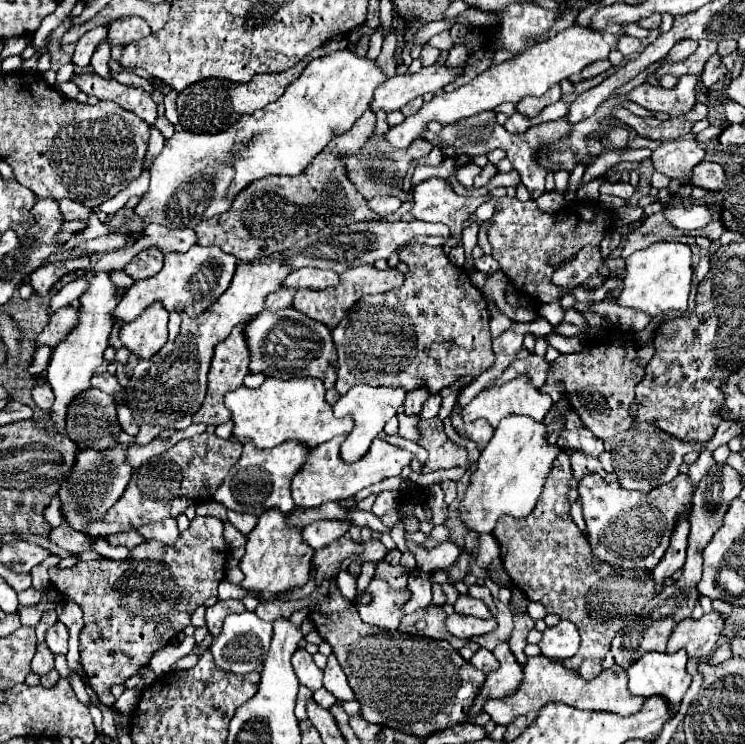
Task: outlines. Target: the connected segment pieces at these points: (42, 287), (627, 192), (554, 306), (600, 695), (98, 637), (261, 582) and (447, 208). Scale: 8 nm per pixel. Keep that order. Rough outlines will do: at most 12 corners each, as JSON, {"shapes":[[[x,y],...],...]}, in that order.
{"shapes":[[[90,258],[60,260],[30,274],[38,296],[46,296],[64,274],[88,272]],[[602,184],[600,194],[614,194],[630,200],[632,184]],[[558,300],[538,304],[542,314],[552,326],[564,318],[564,308]],[[546,656],[528,658],[518,690],[488,698],[484,712],[508,726],[562,702],[628,716],[644,698],[620,666],[582,680]],[[222,520],[52,566],[106,706],[218,594]],[[280,510],[260,514],[240,586],[280,600],[310,578],[314,550]],[[442,178],[412,188],[416,220],[442,222],[462,232],[472,212],[500,187],[482,198],[458,196]]]}

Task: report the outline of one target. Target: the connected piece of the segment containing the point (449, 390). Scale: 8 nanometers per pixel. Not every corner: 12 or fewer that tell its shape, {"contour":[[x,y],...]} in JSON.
{"contour":[[470,376],[458,378],[454,384],[440,390],[442,408],[438,418],[452,412],[458,394],[472,382]]}

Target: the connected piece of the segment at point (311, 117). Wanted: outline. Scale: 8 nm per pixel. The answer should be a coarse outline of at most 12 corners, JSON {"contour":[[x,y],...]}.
{"contour":[[312,60],[220,134],[176,132],[134,212],[192,228],[254,180],[296,176],[386,76]]}

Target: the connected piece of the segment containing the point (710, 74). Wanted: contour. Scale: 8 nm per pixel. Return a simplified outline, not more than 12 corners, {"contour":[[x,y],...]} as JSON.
{"contour":[[714,54],[702,72],[702,84],[710,88],[728,70]]}

